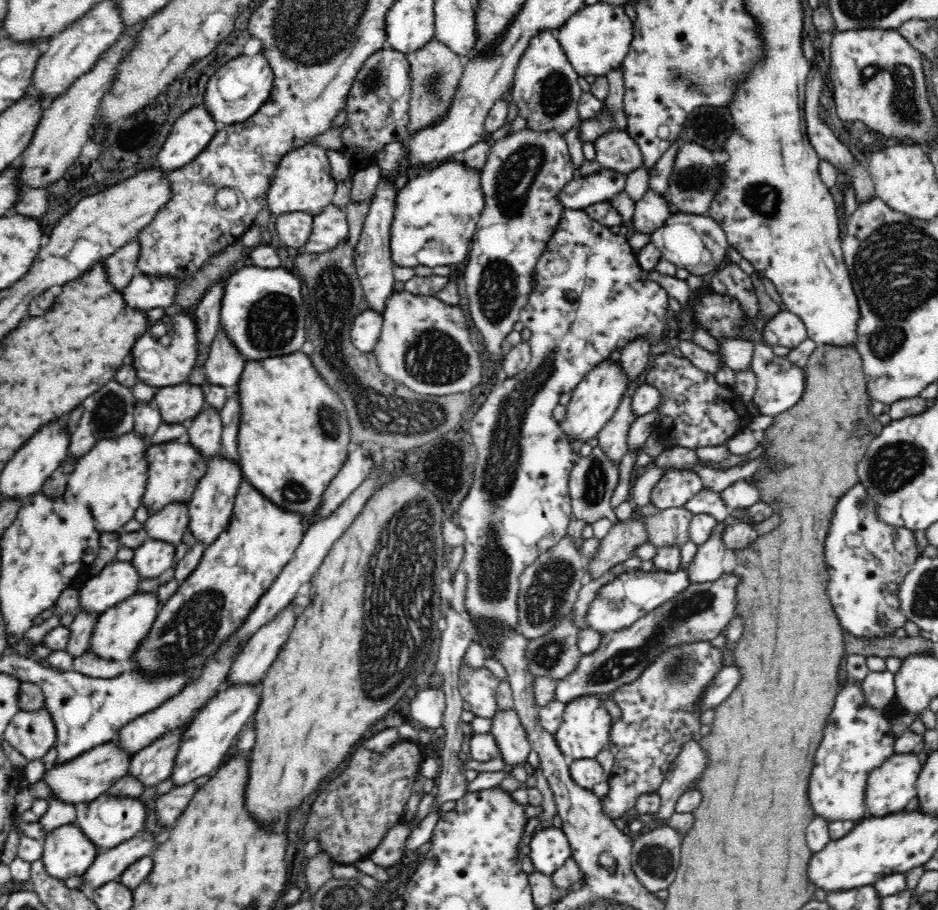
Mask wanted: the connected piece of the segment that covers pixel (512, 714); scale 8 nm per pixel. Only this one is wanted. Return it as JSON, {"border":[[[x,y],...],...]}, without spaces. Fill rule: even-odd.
{"border":[[[515,709],[507,711],[497,712],[492,718],[491,734],[496,740],[499,757],[504,763],[502,771],[508,774],[515,772],[516,766],[528,764],[531,744]]]}

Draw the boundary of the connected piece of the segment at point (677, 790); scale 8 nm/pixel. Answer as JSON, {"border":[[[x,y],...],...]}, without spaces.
{"border":[[[688,741],[682,746],[658,788],[657,794],[660,796],[661,806],[658,812],[652,815],[648,829],[656,827],[659,822],[669,820],[675,813],[676,802],[688,791],[690,782],[700,776],[706,764],[708,764],[708,756],[702,752],[698,742]]]}

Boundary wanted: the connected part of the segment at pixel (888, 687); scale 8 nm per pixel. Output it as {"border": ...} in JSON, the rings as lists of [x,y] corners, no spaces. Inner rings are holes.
{"border":[[[870,672],[861,682],[862,695],[872,709],[883,714],[895,698],[895,674]]]}

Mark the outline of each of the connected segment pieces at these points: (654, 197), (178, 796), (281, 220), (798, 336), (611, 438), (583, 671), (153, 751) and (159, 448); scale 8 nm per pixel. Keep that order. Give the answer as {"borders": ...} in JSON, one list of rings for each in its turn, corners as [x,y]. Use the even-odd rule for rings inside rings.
{"borders":[[[[648,189],[646,194],[635,204],[635,212],[628,226],[628,232],[652,235],[670,218],[669,202],[662,196]]],[[[190,781],[190,784],[180,788],[173,787],[168,794],[160,796],[155,807],[157,826],[170,829],[198,790],[198,786]]],[[[299,211],[278,215],[275,227],[282,248],[304,247],[308,243],[311,234],[312,222],[312,215]]],[[[788,310],[778,312],[769,318],[762,330],[762,342],[768,347],[785,346],[796,348],[808,339],[807,330],[802,320]]],[[[624,397],[616,409],[614,416],[604,425],[604,428],[598,433],[598,447],[616,467],[622,464],[624,456],[628,451],[626,434],[630,428],[631,422],[634,422],[632,415],[632,399]]],[[[724,573],[718,580],[691,584],[678,596],[639,618],[631,627],[606,633],[595,652],[582,655],[572,673],[557,682],[557,702],[568,704],[587,695],[609,696],[621,685],[640,678],[668,648],[714,640],[734,617],[738,577]]],[[[176,730],[139,750],[128,764],[128,775],[147,787],[156,787],[172,774],[174,758],[185,730]]],[[[184,440],[160,443],[147,447],[146,488],[140,505],[147,509],[148,517],[162,510],[170,503],[190,502],[195,486],[209,469],[208,460]]]]}

